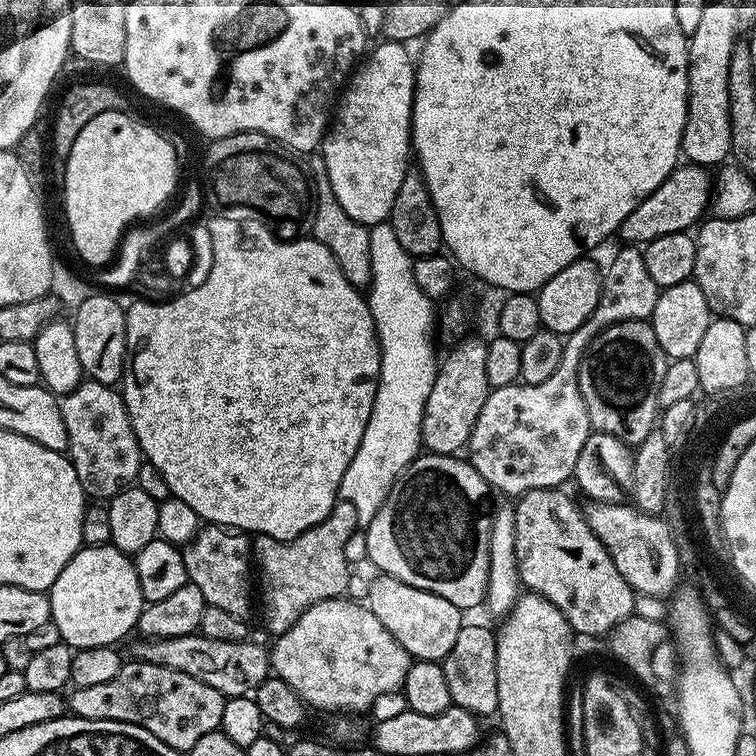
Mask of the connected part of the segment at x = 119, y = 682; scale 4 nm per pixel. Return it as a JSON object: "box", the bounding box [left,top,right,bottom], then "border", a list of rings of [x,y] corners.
{"box":[66,658,225,754],"border":[[[135,658],[121,663],[118,674],[110,678],[110,682],[102,682],[102,686],[73,687],[72,697],[66,700],[71,715],[81,716],[87,720],[113,720],[126,722],[134,726],[142,726],[142,730],[150,730],[154,738],[166,742],[174,750],[186,754],[202,738],[202,734],[210,734],[220,728],[225,697],[214,686],[206,686],[206,682],[198,682],[198,678],[190,678],[190,674],[182,674],[182,670],[170,670],[166,666],[154,666],[150,662],[142,662]]]}

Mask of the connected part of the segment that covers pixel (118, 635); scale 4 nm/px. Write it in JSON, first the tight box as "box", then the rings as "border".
{"box":[50,544,146,650],"border":[[[93,544],[81,547],[79,552],[70,558],[70,562],[58,574],[50,589],[52,602],[51,623],[56,624],[56,632],[61,641],[73,650],[97,648],[98,646],[116,646],[119,640],[129,631],[135,629],[138,618],[146,603],[142,586],[138,586],[138,574],[133,557],[127,552],[118,550],[110,544]]]}

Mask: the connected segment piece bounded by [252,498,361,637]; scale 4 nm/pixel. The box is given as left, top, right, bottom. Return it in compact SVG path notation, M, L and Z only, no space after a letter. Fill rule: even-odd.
M337 499L330 514L318 526L298 534L293 540L275 540L256 536L252 540L252 555L258 565L258 612L264 615L264 628L273 637L280 636L304 611L323 600L343 597L348 588L350 565L346 558L346 542L361 527L358 510L349 500Z

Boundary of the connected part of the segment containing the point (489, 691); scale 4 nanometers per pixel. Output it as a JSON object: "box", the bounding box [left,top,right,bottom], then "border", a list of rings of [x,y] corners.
{"box":[443,623,498,718],"border":[[[465,623],[458,630],[458,638],[454,642],[454,650],[443,661],[446,682],[450,685],[450,698],[453,705],[467,712],[472,712],[478,718],[495,717],[498,712],[498,666],[496,665],[496,632],[484,624]]]}

